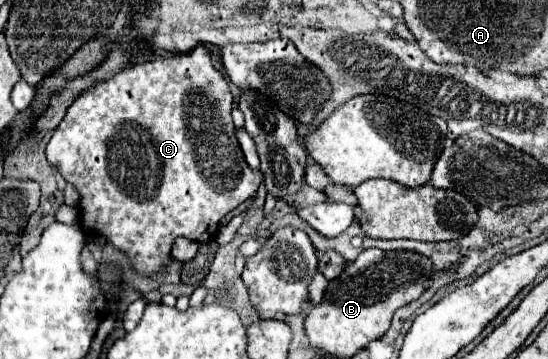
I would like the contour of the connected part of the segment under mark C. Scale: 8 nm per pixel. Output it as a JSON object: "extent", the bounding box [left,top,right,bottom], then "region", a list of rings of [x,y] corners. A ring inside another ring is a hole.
{"extent":[46,45,264,275],"region":[[[198,45],[196,49],[192,49],[190,53],[182,53],[182,55],[172,55],[172,57],[158,57],[154,61],[142,63],[142,65],[134,65],[130,69],[122,69],[120,73],[116,73],[114,77],[100,81],[94,89],[82,93],[66,111],[66,117],[62,119],[62,123],[56,127],[52,139],[46,145],[46,159],[50,165],[54,165],[62,177],[72,183],[78,193],[80,193],[80,217],[82,217],[82,225],[86,229],[96,229],[98,233],[102,233],[114,247],[122,249],[128,253],[128,257],[134,263],[134,269],[138,273],[144,275],[152,275],[158,273],[170,259],[170,249],[176,237],[186,237],[198,243],[204,241],[212,241],[218,233],[218,223],[220,219],[230,213],[232,209],[236,209],[240,203],[244,203],[246,199],[254,197],[258,185],[262,183],[264,175],[260,171],[252,171],[244,159],[244,153],[238,145],[236,139],[236,129],[232,123],[232,93],[228,87],[226,77],[212,65],[210,61],[210,49],[206,45]]]}

